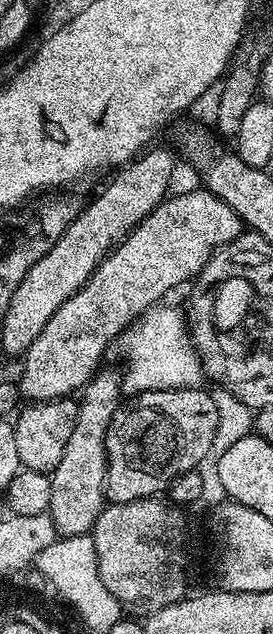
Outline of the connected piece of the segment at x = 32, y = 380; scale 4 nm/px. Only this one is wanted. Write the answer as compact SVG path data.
M206 188L179 194L176 198L167 196L151 214L145 216L127 237L115 246L95 269L91 278L71 298L65 300L49 322L41 329L37 340L22 359L23 371L17 376L20 395L31 402L48 402L54 398L66 398L82 391L84 386L100 369L99 361L111 341L118 339L135 319L146 310L162 303L170 290L182 282L190 283L198 278L205 264L220 246L227 246L234 238L244 233L245 224L216 194Z

